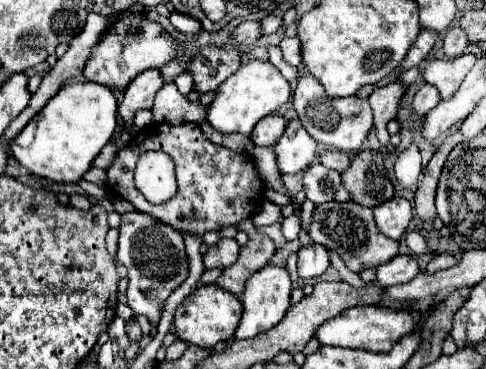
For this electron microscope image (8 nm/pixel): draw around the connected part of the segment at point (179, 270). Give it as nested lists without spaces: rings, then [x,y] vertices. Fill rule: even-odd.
[[[126,212],[122,214],[116,258],[128,270],[128,302],[126,304],[132,308],[136,316],[146,316],[150,324],[156,326],[160,320],[162,304],[188,278],[190,262],[182,242],[182,234],[172,226],[166,226],[144,212]],[[154,286],[158,290],[158,298],[154,302],[148,302],[144,298],[144,292]]]

